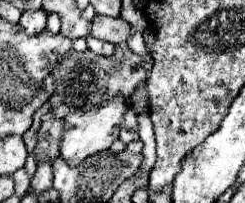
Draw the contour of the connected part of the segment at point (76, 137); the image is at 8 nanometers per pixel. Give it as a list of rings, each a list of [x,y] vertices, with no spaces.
[[[116,95],[116,97],[110,97],[102,107],[94,107],[94,109],[88,109],[88,111],[74,111],[74,113],[68,113],[64,117],[64,123],[66,123],[66,129],[64,129],[64,135],[62,135],[62,147],[60,147],[60,155],[70,163],[70,165],[78,165],[82,159],[94,155],[94,153],[100,153],[100,151],[106,151],[112,141],[118,139],[118,131],[122,127],[122,121],[124,121],[124,113],[126,113],[126,99],[122,95]]]

